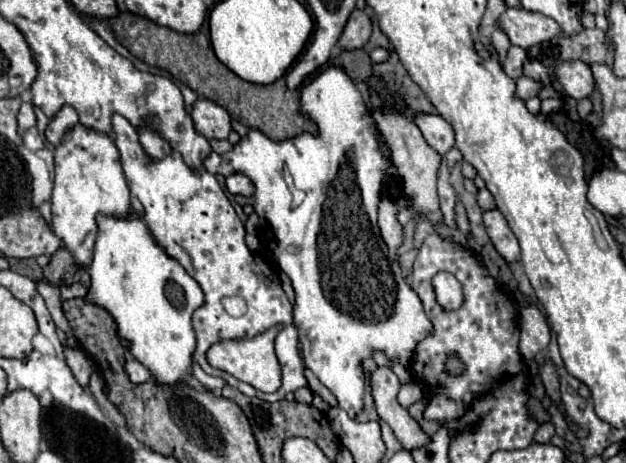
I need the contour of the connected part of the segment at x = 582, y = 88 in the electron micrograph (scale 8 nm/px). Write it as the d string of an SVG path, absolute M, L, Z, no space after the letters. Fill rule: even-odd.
M568 61L554 65L554 75L572 99L586 99L596 89L596 81L590 73L590 67L582 61Z

